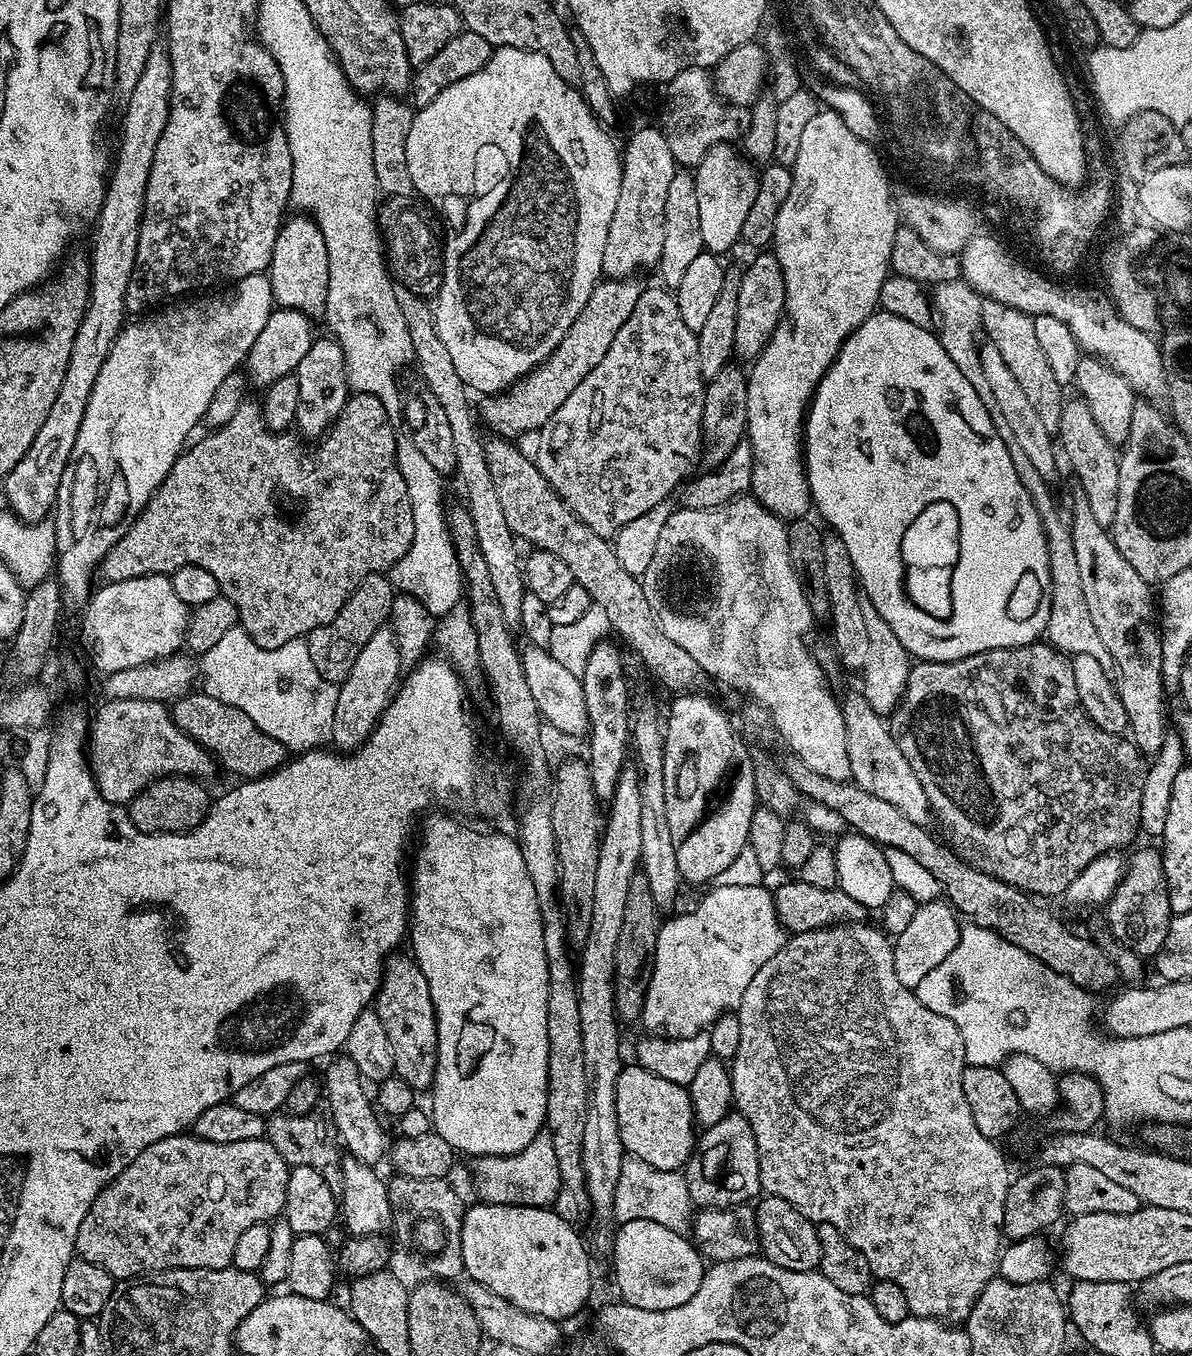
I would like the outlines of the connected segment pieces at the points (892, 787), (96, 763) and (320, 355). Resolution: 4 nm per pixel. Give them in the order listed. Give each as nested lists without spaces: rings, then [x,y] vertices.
[[[860,692],[843,697],[841,708],[843,721],[846,722],[847,754],[853,782],[862,790],[894,804],[912,822],[925,827],[932,818],[929,800],[909,759],[894,740],[887,721],[877,714]]]
[[[142,698],[104,700],[90,720],[90,767],[100,795],[111,804],[127,805],[147,784],[163,776],[205,778],[218,772],[212,753],[172,721],[167,703]]]
[[[334,338],[327,339],[313,339],[310,350],[306,350],[302,362],[298,362],[294,373],[298,378],[298,414],[294,428],[304,438],[323,436],[342,414],[350,395],[346,358],[342,346]]]

